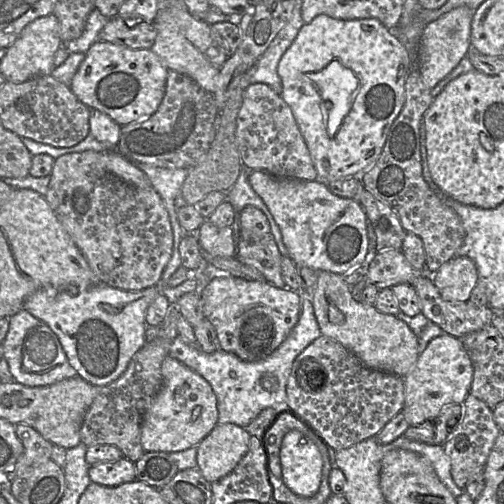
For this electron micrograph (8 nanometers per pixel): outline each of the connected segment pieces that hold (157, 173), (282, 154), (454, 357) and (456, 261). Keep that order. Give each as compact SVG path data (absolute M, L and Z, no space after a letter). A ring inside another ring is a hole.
M144 163L134 164L148 176L152 187L159 194L165 205L172 225L173 251L161 277L161 279L164 280L169 272L174 274L174 272L182 266L179 245L186 232L179 224L177 208L175 207L174 201L176 196L181 193L181 188L188 175L189 169L167 169Z
M252 83L245 89L237 117L236 138L244 168L267 172L278 178L318 179L291 109L267 84Z
M441 334L431 339L425 349L419 353L413 368L403 377L405 398L401 412L405 420L409 425L417 425L436 417L443 408L450 404L462 404L470 393L472 380L473 366L461 340L449 334Z
M454 256L434 274L432 280L446 301L467 301L478 282L475 263L466 256Z

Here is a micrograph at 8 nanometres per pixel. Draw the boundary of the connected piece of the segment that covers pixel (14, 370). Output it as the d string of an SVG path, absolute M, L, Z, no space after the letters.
M24 309L8 318L10 325L2 343L3 358L16 382L29 387L48 386L78 375L69 364L58 336L46 323Z

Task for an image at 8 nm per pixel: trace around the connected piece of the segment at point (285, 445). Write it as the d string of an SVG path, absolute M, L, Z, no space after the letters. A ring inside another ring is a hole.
M298 430L287 432L280 448L284 484L303 497L315 495L320 487L323 460L317 445Z

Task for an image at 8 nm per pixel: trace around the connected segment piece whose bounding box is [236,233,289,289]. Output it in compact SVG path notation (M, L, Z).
M271 233L257 242L248 242L239 237L236 258L242 264L257 269L268 284L279 289L289 289L281 275L282 255Z

